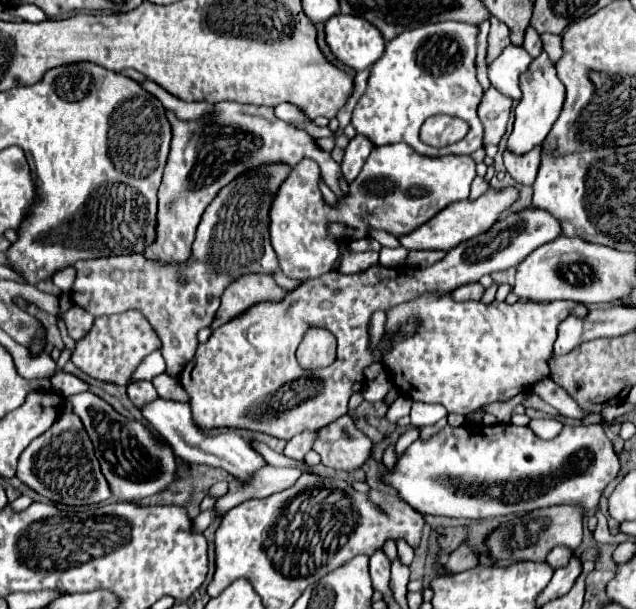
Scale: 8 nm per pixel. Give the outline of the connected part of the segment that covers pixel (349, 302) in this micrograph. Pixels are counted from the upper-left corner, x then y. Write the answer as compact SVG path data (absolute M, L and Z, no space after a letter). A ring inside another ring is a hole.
M526 209L496 221L496 225L490 231L450 249L442 261L426 269L410 267L410 275L398 275L396 271L386 269L382 265L370 267L356 275L329 271L318 278L304 281L282 303L254 305L252 309L244 311L236 319L212 331L210 339L198 345L194 359L186 365L186 369L180 375L180 383L184 391L190 395L192 417L196 421L196 427L202 431L210 431L218 427L250 429L250 431L260 431L288 441L296 433L302 433L304 429L318 429L332 423L334 419L348 413L350 395L362 389L364 367L376 361L382 361L384 349L390 347L386 339L380 339L380 343L374 349L370 349L368 327L374 311L386 313L388 309L392 309L392 305L402 305L404 301L412 301L412 297L420 297L420 293L432 293L432 289L440 289L440 293L452 293L456 287L476 283L484 275L490 275L494 271L502 271L508 267L516 267L520 261L524 261L524 257L528 257L528 253L532 253L532 249L538 249L540 245L554 241L558 235L560 235L560 223L550 213L544 213L542 209ZM312 325L324 327L336 335L338 355L336 355L336 361L326 369L304 371L302 367L298 367L294 353L298 343L302 341L302 335Z

